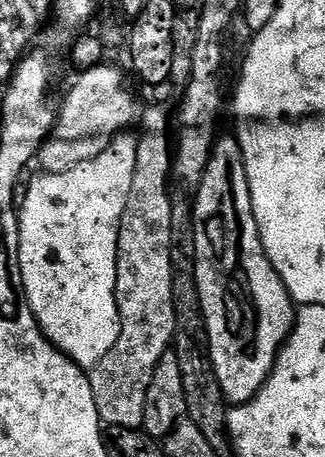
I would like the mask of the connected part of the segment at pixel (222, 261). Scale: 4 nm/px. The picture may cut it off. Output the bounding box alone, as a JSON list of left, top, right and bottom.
[192,136,297,406]

